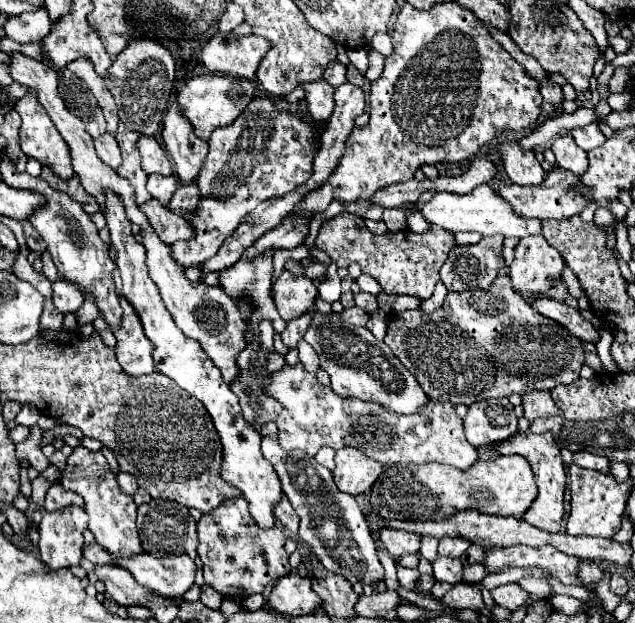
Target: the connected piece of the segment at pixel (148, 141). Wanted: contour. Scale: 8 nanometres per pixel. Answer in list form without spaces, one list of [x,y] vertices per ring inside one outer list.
[[[142,136],[136,146],[138,146],[138,152],[140,152],[142,170],[146,174],[154,174],[154,172],[162,174],[162,176],[170,176],[172,174],[170,158],[168,158],[166,150],[160,146],[160,142],[156,138]]]

